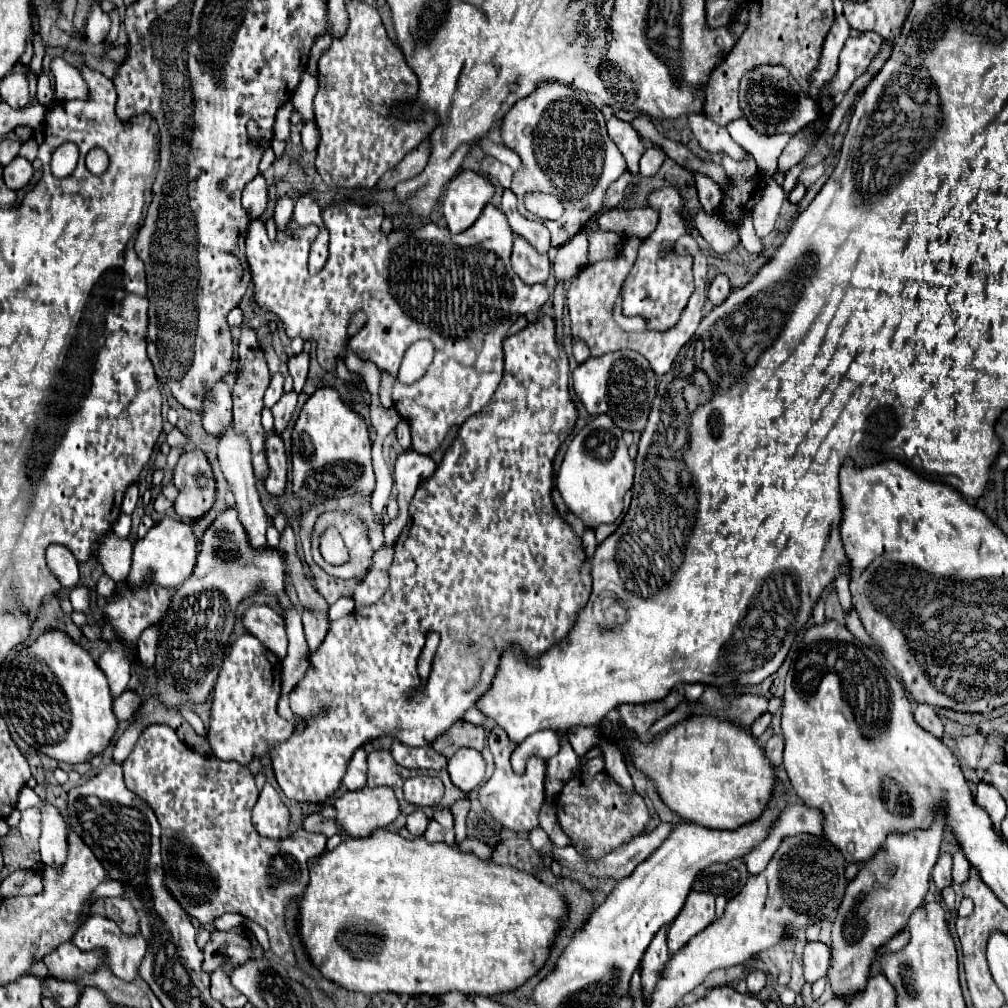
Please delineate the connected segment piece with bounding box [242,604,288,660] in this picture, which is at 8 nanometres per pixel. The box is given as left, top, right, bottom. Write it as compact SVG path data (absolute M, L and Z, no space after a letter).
M254 604L244 612L242 624L248 634L256 636L280 660L284 659L288 650L288 639L280 614L276 614L270 606Z

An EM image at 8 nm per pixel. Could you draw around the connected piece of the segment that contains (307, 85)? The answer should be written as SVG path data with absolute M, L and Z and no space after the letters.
M304 72L304 74L302 74L302 80L300 80L300 84L298 84L298 88L296 88L294 96L292 96L294 108L296 108L296 112L298 112L304 120L314 120L312 100L314 100L316 92L318 92L318 80L316 80L312 74Z

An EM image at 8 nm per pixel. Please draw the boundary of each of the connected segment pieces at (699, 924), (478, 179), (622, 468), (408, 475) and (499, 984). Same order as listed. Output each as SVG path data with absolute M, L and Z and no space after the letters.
M690 892L680 914L674 918L668 930L670 954L678 952L690 938L694 938L714 920L714 896L710 892Z
M466 170L450 180L442 196L442 216L448 224L448 230L460 234L470 228L492 196L494 186L472 170Z
M598 416L576 438L570 442L556 488L560 490L568 508L580 516L586 528L596 528L600 524L612 524L624 506L624 494L632 488L634 482L634 460L628 456L628 448L622 440L622 430L608 418Z
M404 450L398 460L396 460L396 470L394 470L394 480L396 480L396 488L398 488L398 504L400 504L400 516L396 520L402 518L402 512L406 516L406 508L408 508L408 500L414 496L416 488L434 474L436 464L430 456L426 454L418 454L414 450Z
M376 830L366 838L344 838L340 846L336 846L332 852L322 854L314 868L310 868L310 884L302 896L300 902L300 934L302 942L314 962L314 966L332 982L356 990L362 994L380 994L380 992L392 992L392 994L408 994L408 996L442 996L448 992L460 992L464 996L496 996L502 992L514 992L518 990L528 978L532 978L548 960L550 948L554 944L554 938L562 926L562 922L568 918L568 898L556 892L552 886L544 884L536 876L522 872L514 866L500 866L494 862L480 860L474 854L464 854L460 848L448 846L448 844L430 844L424 838L404 838L398 832L390 830Z

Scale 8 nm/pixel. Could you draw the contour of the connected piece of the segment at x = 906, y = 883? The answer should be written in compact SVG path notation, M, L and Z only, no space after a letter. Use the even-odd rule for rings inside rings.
M940 814L934 820L932 828L916 830L910 834L890 834L886 848L874 856L858 872L858 876L848 884L838 914L832 922L832 942L830 942L830 968L828 982L834 996L852 1000L856 994L866 988L870 976L870 966L876 958L876 952L888 944L898 932L902 932L916 908L924 904L930 872L940 854L940 842L944 836L944 816ZM886 866L896 866L896 872L890 874Z

